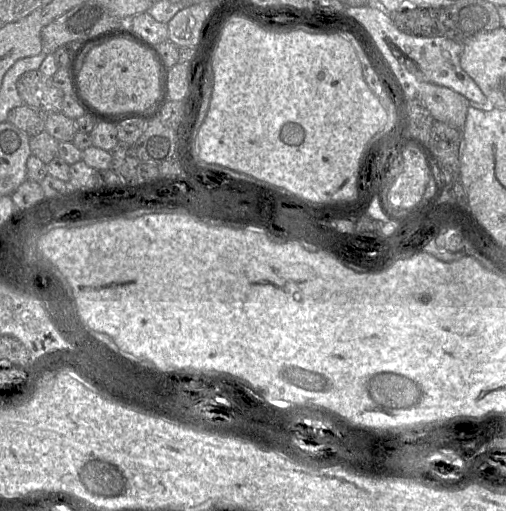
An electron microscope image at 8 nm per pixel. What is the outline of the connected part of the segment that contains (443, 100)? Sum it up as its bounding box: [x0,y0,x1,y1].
[418,83,470,129]

